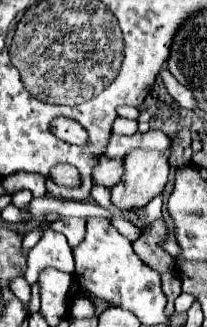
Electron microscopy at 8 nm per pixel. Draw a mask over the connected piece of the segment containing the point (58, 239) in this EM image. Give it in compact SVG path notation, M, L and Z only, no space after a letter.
M50 227L44 231L44 237L28 253L28 271L24 275L26 281L32 285L34 281L38 281L44 269L60 269L66 273L74 271L72 249L66 237L62 233L52 231Z

